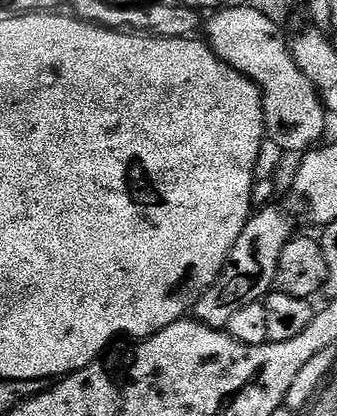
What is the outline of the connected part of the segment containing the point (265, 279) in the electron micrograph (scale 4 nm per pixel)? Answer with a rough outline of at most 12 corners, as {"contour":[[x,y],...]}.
{"contour":[[256,209],[227,267],[195,305],[205,326],[225,328],[276,285],[291,218]]}

